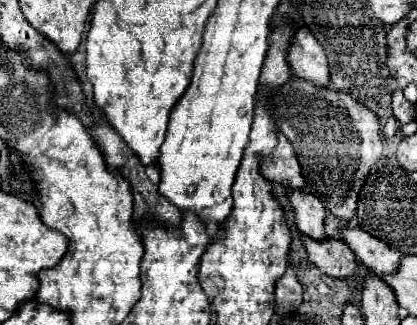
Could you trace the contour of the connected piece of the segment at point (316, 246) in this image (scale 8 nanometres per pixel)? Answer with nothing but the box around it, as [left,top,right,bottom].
[300,235,358,277]

